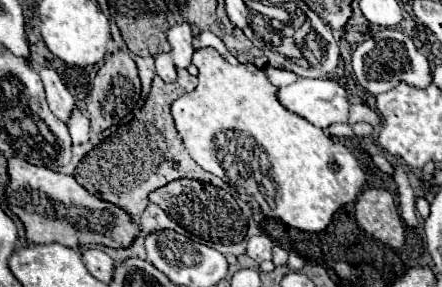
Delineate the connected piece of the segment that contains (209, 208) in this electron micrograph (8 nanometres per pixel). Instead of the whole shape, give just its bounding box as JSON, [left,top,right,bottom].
[98,179,247,261]

